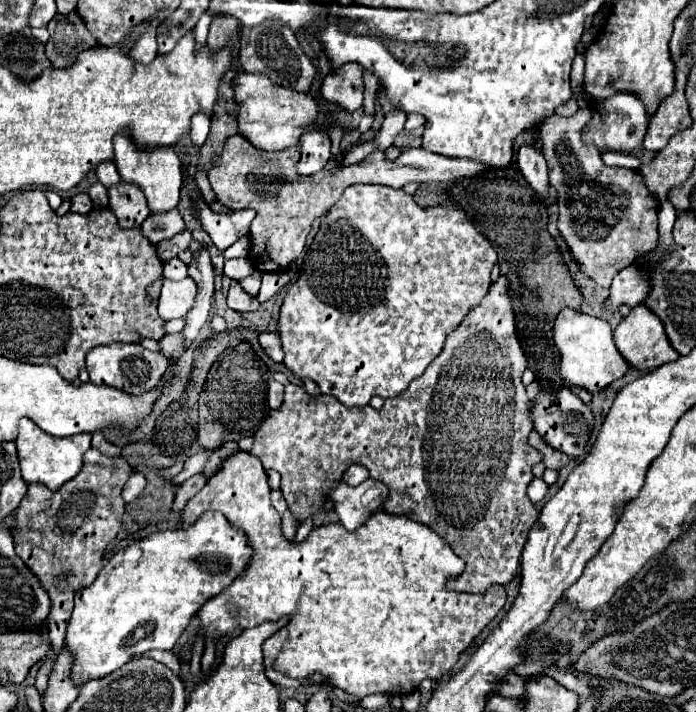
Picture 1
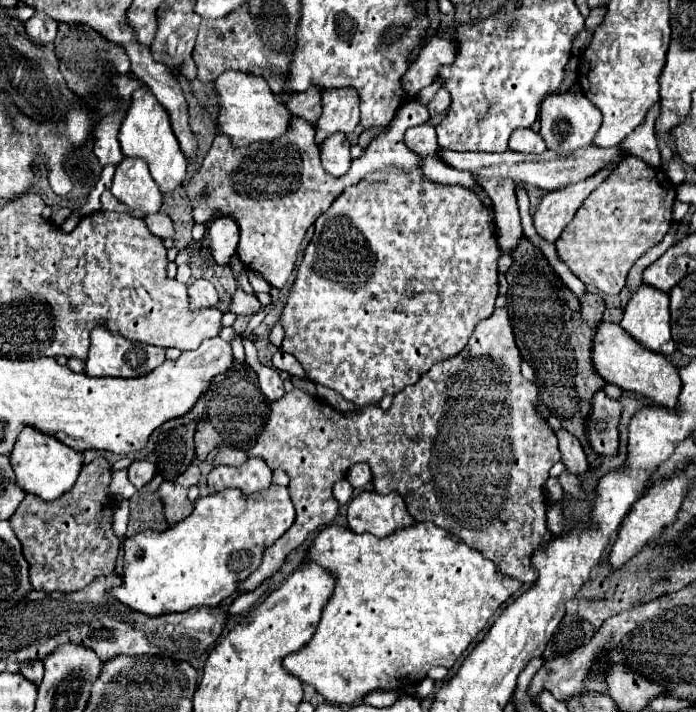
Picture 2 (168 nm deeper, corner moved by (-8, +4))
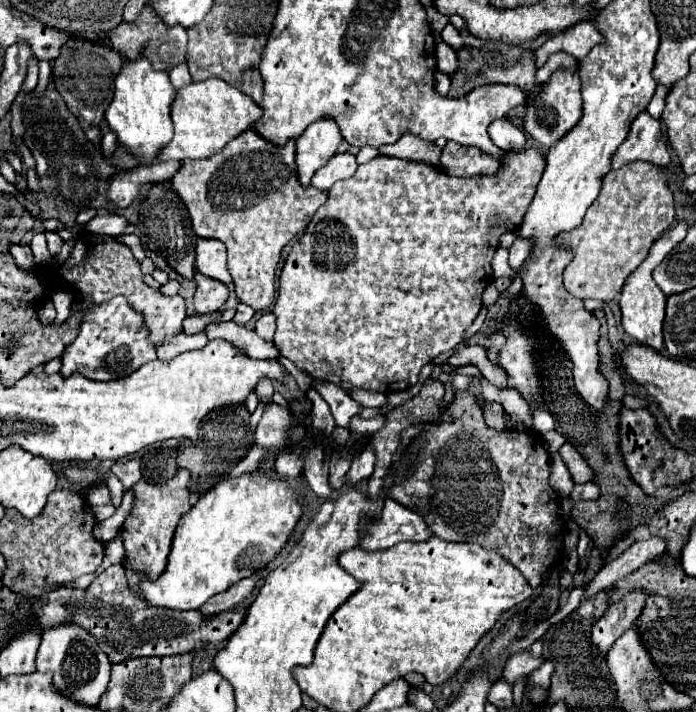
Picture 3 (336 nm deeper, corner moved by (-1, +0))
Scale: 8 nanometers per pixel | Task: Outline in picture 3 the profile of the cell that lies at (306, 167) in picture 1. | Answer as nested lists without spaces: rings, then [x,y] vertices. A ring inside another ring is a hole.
[[[336,153],[334,157],[330,157],[330,161],[322,169],[318,169],[318,173],[314,173],[312,185],[320,191],[328,191],[336,181],[352,177],[356,167],[358,167],[358,163],[356,163],[354,155]]]

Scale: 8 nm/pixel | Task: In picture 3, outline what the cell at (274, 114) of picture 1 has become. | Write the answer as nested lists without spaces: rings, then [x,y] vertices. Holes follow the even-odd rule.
[[[210,77],[202,83],[190,83],[184,89],[178,89],[174,105],[172,105],[172,121],[174,121],[174,137],[160,153],[160,161],[166,159],[204,159],[220,153],[234,137],[252,129],[254,123],[262,117],[262,107],[246,97],[234,85],[226,85],[218,77]]]

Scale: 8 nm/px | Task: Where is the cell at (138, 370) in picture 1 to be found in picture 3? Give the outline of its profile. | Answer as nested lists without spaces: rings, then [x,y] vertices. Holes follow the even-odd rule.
[[[114,297],[100,305],[90,305],[86,309],[86,317],[80,325],[80,335],[74,345],[70,345],[62,355],[62,375],[68,377],[72,373],[80,373],[94,381],[112,381],[122,379],[140,369],[146,361],[156,359],[156,347],[150,345],[148,333],[142,327],[142,315],[138,315],[124,297]]]

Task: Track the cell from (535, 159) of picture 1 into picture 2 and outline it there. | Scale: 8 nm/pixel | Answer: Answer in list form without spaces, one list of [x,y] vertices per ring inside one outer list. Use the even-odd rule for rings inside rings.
[[[515,129],[509,137],[509,149],[521,153],[541,153],[545,151],[545,141],[531,129]]]

